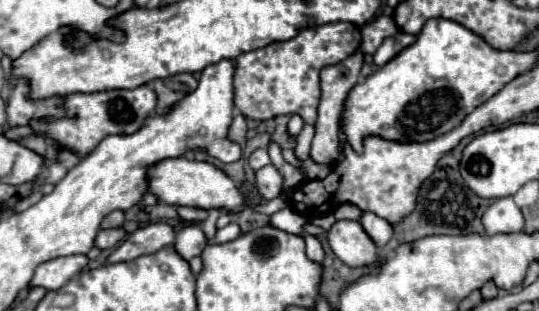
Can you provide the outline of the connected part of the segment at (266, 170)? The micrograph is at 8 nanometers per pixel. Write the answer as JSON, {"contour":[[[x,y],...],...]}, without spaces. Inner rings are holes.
{"contour":[[[264,166],[262,170],[256,172],[256,190],[266,200],[280,196],[282,176],[278,174],[278,170],[274,166]]]}

